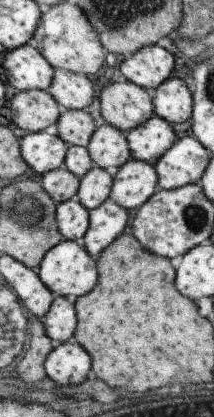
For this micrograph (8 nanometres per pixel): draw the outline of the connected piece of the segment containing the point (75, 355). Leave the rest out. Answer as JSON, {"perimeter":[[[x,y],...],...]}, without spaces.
{"perimeter":[[[78,343],[56,344],[44,361],[45,373],[58,387],[81,385],[90,372],[90,356]]]}

